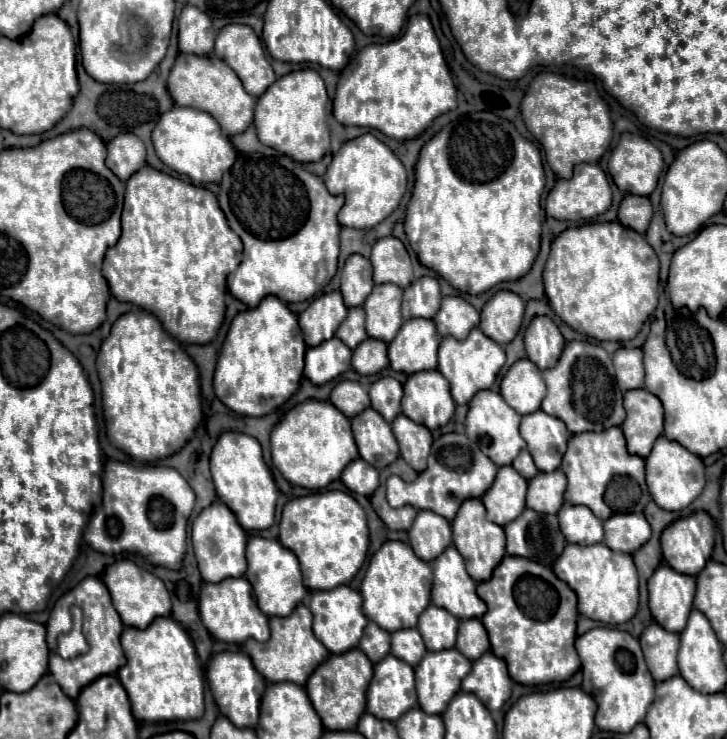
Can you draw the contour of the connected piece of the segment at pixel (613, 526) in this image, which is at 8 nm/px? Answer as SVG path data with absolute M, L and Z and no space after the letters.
M617 513L603 522L605 544L611 550L633 554L651 536L651 526L643 513Z

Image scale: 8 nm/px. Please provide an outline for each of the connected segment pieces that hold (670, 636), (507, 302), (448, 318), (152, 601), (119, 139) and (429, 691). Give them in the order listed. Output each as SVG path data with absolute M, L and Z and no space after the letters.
M657 622L649 624L641 634L641 648L645 662L651 668L651 674L657 682L675 676L677 670L677 652L679 652L679 634L667 632Z
M499 290L485 302L481 310L479 328L487 336L491 336L491 340L505 346L515 338L517 330L521 328L523 312L525 312L525 302L515 292Z
M445 296L433 320L441 336L455 336L457 340L463 340L469 330L477 326L479 312L461 296Z
M117 560L109 564L103 572L103 582L111 594L115 610L119 612L125 626L147 628L157 616L169 616L171 612L171 598L165 584L145 568L139 568L133 560Z
M121 132L107 144L107 168L111 168L119 180L129 180L129 176L143 166L145 144L133 132Z
M457 648L427 652L427 656L415 666L415 686L423 712L443 714L469 670L471 660L467 660Z

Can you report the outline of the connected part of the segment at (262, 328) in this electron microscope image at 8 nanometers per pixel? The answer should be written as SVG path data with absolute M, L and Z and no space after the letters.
M265 296L257 308L239 312L223 342L215 368L215 394L233 412L265 416L279 408L299 388L305 342L297 316L277 296Z

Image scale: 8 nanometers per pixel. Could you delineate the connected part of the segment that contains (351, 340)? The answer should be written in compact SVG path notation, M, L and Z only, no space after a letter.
M351 308L347 320L343 320L343 324L337 328L335 336L339 336L349 348L355 348L359 342L363 342L367 338L365 332L365 316L363 316L363 308Z

